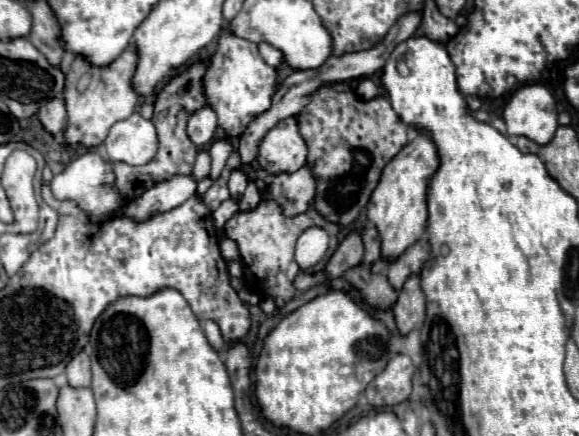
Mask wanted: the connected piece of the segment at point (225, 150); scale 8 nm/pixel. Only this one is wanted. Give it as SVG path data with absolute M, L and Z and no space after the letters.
M217 139L217 141L211 143L209 153L213 157L213 165L211 165L211 177L213 179L217 179L221 175L221 171L225 167L225 161L229 159L231 151L233 151L233 145L231 145L229 139Z

